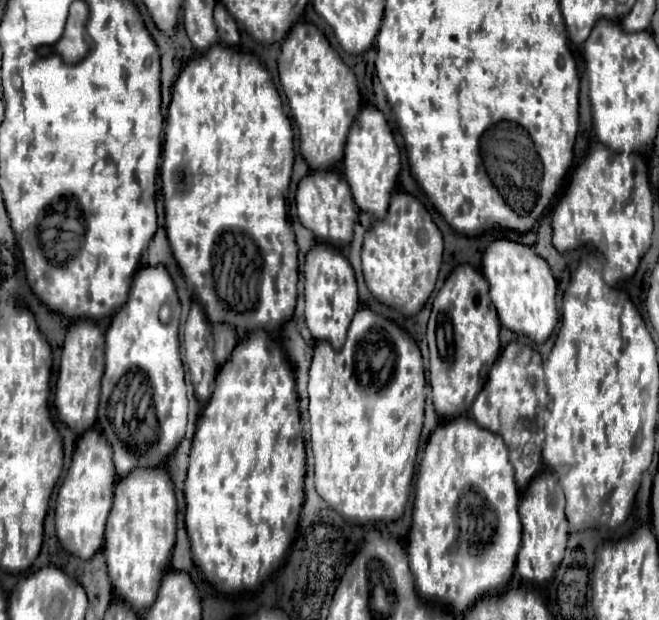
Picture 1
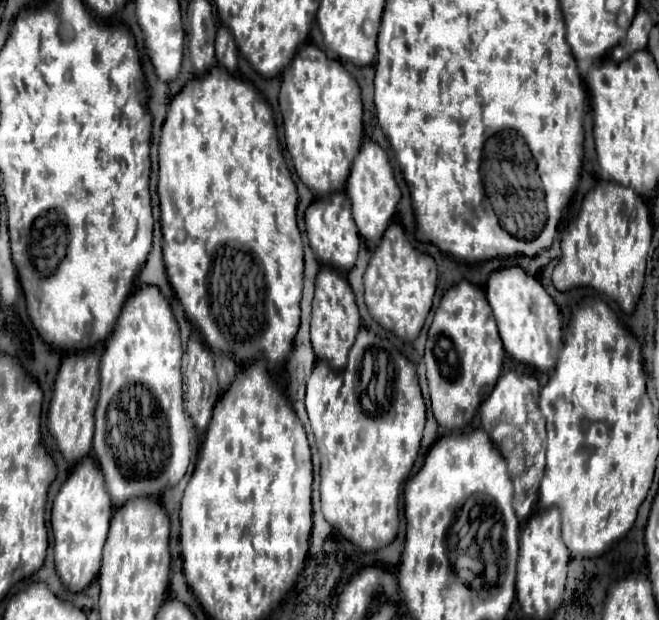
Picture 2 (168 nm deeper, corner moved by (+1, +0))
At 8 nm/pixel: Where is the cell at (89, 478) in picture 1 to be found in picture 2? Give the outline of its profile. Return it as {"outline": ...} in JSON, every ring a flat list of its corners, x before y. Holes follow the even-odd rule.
{"outline":[[93,457,77,463,69,479,59,489,53,501,51,529,55,535,55,571,67,591,79,593,99,575,101,551,109,533,109,521,113,517,113,505,109,493,105,493,105,481]]}

